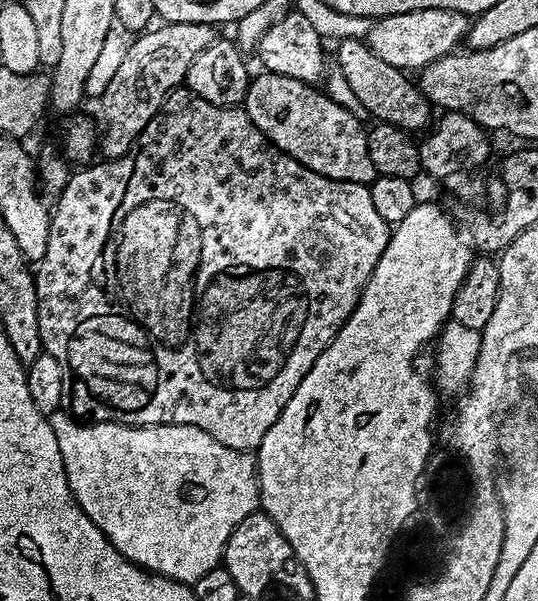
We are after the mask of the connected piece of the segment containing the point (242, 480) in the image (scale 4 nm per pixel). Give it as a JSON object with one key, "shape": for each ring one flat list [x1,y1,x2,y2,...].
{"shape":[[68,413,53,415,50,422,54,429,54,437,58,437,58,449,62,453,68,484,76,494,78,505,84,510,86,517,90,517,90,521,94,521,94,525,102,529,102,533,112,542,114,549,118,549,118,553,122,553,131,563,137,563,144,570,151,571,153,575,164,575,168,579,185,585,195,585,198,577,202,577,202,573,210,573,210,569,221,566,224,546,230,541,230,533,234,533,234,529,238,529,238,525,246,521,246,517,257,514,260,507,260,477,257,460,247,451,235,451,214,441,214,437,210,437,210,433,202,429,177,423,163,423,157,427,137,427,115,421,106,423,88,421,81,425]]}

